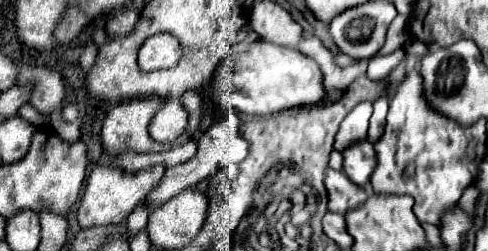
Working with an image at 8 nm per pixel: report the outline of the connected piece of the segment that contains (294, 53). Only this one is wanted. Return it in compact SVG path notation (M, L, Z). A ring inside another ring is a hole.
M247 22L235 36L231 52L215 70L213 80L205 88L213 98L219 98L231 110L249 116L269 116L283 108L313 104L325 96L323 76L311 58L293 48L265 42ZM217 90L223 90L217 94Z

